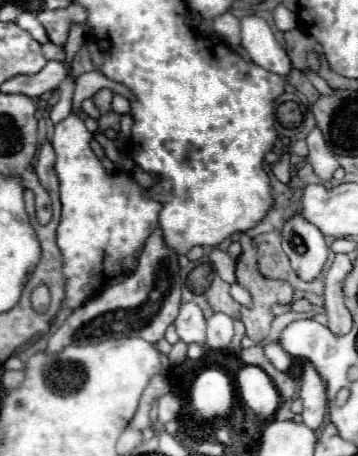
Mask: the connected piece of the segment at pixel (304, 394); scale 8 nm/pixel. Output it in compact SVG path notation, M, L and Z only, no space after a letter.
M305 361L303 365L299 397L303 401L303 413L301 413L303 423L313 431L317 431L323 425L323 417L327 411L327 395L325 395L325 385L311 361Z

